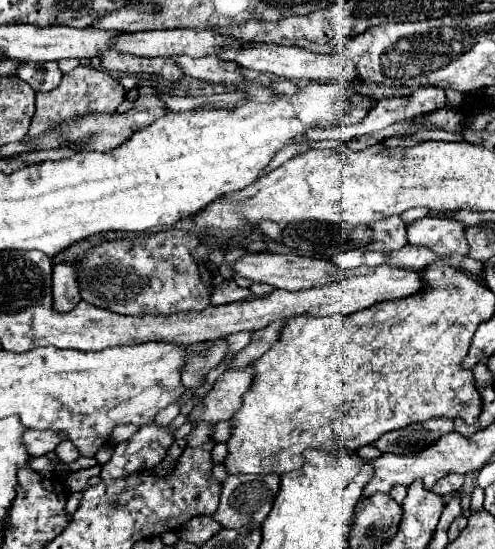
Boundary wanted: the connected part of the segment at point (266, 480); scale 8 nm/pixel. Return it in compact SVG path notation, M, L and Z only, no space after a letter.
M269 473L269 475L227 475L223 483L223 493L217 511L213 513L213 519L219 521L223 527L253 527L261 525L263 519L269 515L273 507L273 499L279 491L279 475Z

